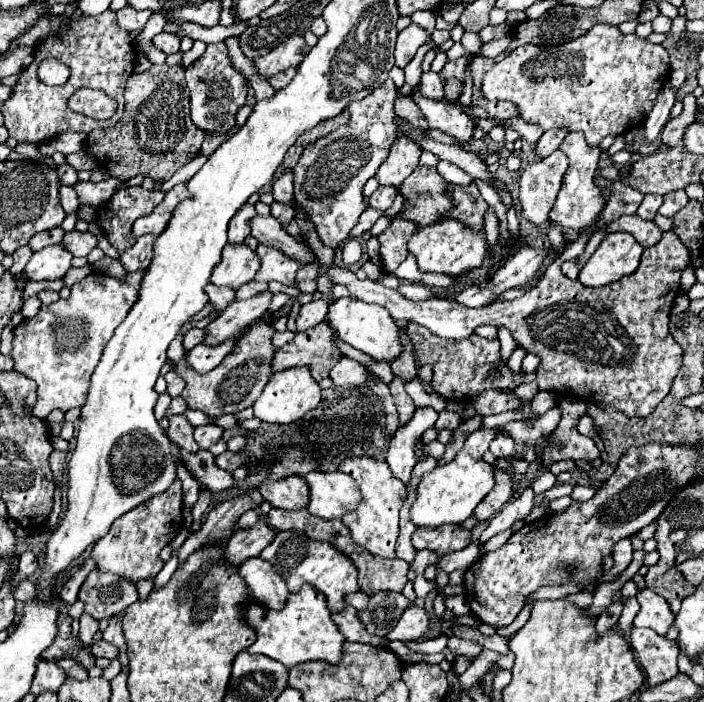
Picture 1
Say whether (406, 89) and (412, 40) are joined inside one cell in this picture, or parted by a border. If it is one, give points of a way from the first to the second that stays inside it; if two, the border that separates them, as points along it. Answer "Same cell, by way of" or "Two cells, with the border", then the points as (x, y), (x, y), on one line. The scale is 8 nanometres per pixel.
Two cells, with the border (403, 68), (405, 68), (409, 64), (409, 62), (411, 62), (418, 49), (430, 40)

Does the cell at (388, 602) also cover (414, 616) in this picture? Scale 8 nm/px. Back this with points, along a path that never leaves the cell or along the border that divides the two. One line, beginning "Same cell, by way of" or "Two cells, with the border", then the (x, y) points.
Two cells, with the border (383, 640), (392, 631), (396, 622), (399, 622), (401, 615), (403, 615), (404, 610), (408, 609), (408, 606), (423, 608)

